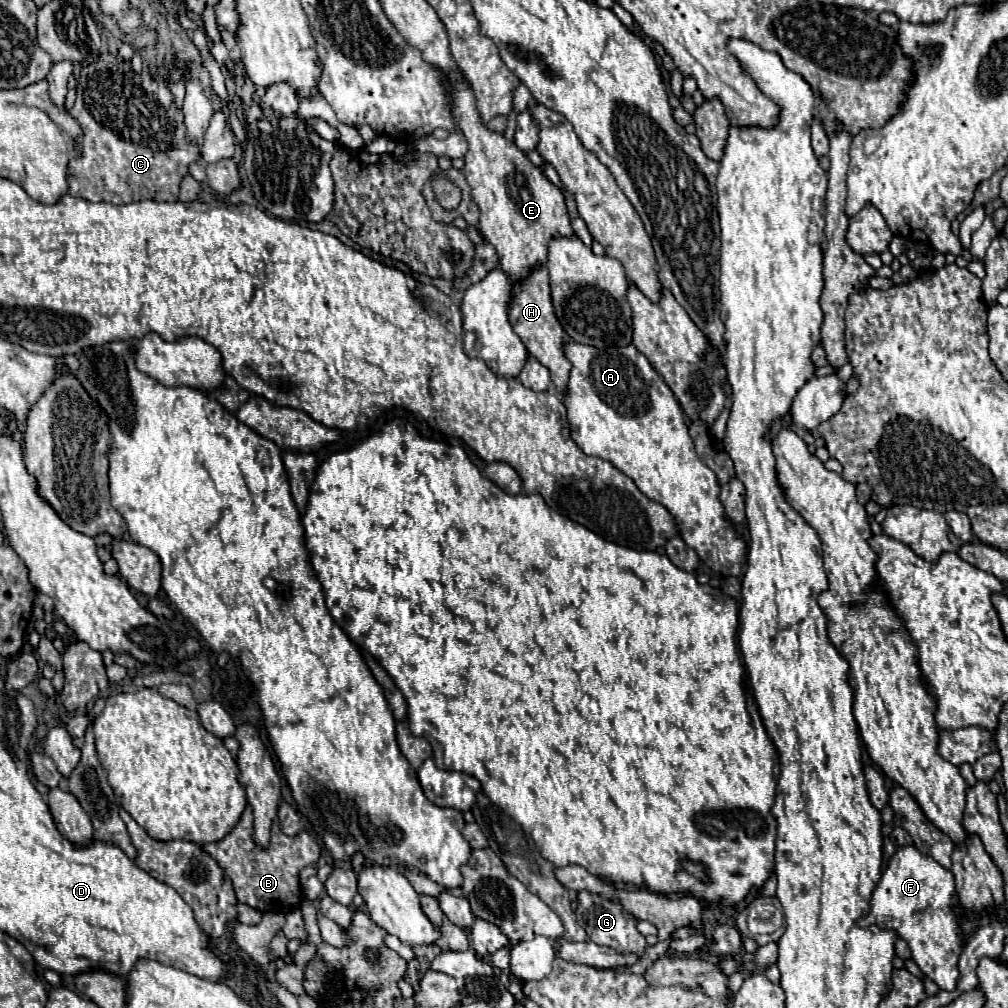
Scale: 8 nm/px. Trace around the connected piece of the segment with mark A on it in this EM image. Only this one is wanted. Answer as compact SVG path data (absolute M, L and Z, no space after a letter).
M566 340L564 354L572 364L564 394L566 418L572 440L584 450L584 454L608 460L620 472L630 476L650 500L666 506L678 524L682 540L698 552L704 564L708 564L718 574L740 576L746 544L736 534L736 528L726 520L724 506L718 500L720 486L716 482L714 472L700 462L694 450L680 404L676 402L672 390L666 386L660 374L654 370L654 366L648 362L648 358L640 354L634 346L600 350L590 348L586 344L578 344L574 340Z

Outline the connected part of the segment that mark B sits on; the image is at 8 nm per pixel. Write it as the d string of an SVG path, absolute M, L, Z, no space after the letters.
M250 806L244 810L236 828L218 842L204 844L204 850L218 860L218 864L226 870L228 880L232 882L238 902L248 904L260 912L290 912L296 910L302 902L298 872L320 858L320 846L308 832L300 832L298 836L286 836L278 820L272 826L272 840L268 848L256 848L252 840L252 810Z

